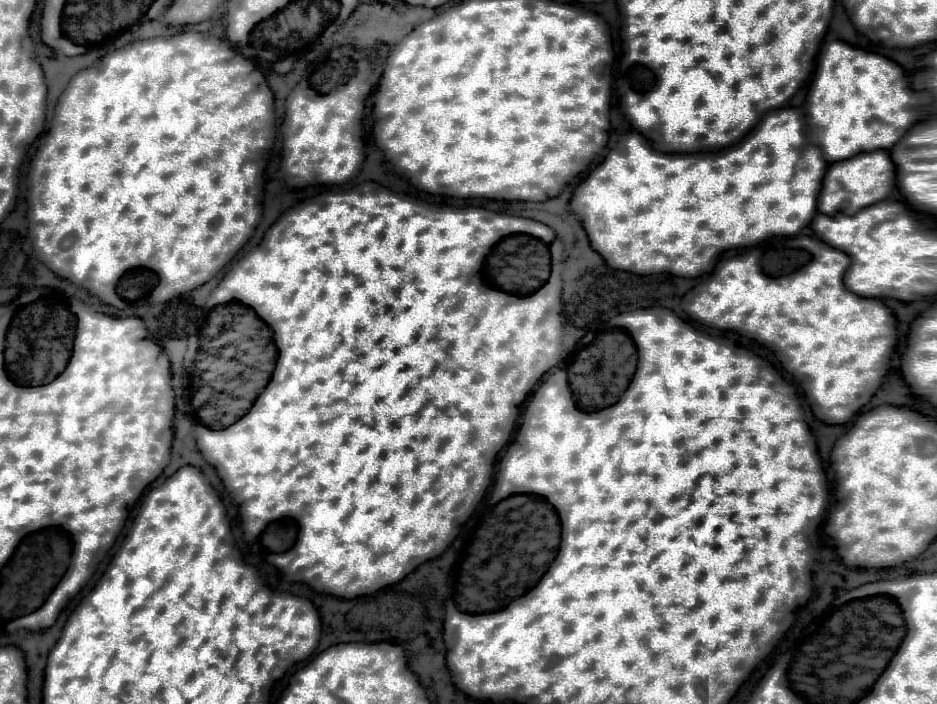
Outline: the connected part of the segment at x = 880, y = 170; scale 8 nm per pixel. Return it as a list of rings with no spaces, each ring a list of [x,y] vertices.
[[[887,151],[859,153],[851,159],[829,165],[817,199],[817,211],[829,217],[835,217],[839,211],[847,209],[847,215],[853,215],[865,209],[865,205],[873,205],[877,201],[887,199],[887,195],[893,189],[893,183],[895,183],[895,165]]]

